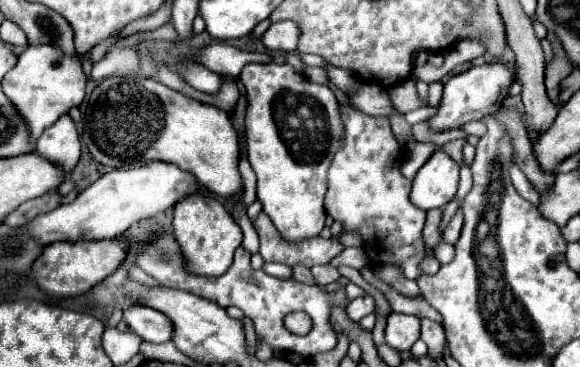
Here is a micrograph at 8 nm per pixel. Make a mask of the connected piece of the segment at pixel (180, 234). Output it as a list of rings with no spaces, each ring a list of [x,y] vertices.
[[[193,193],[173,207],[175,239],[187,259],[187,269],[197,275],[221,275],[233,263],[233,251],[241,245],[243,233],[229,211],[211,195]]]

